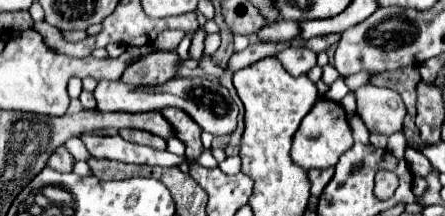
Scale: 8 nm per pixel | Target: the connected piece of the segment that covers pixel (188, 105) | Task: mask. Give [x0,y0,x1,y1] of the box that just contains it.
[95,77,237,137]

